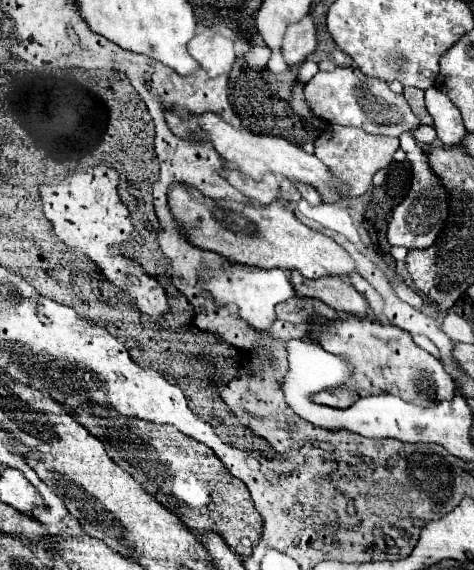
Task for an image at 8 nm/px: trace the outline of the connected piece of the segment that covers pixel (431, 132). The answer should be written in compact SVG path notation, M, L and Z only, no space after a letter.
M420 124L416 130L412 130L412 136L416 138L416 142L420 142L424 146L430 146L436 140L436 130L432 126Z

